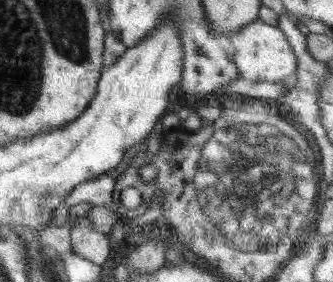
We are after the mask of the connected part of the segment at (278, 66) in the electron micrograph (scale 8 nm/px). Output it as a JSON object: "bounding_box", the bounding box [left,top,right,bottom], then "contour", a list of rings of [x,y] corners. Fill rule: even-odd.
{"bounding_box":[231,20,297,82],"contour":[[[262,20],[246,24],[231,37],[234,48],[234,63],[244,79],[264,82],[289,81],[296,74],[297,57],[285,36],[285,33]]]}

